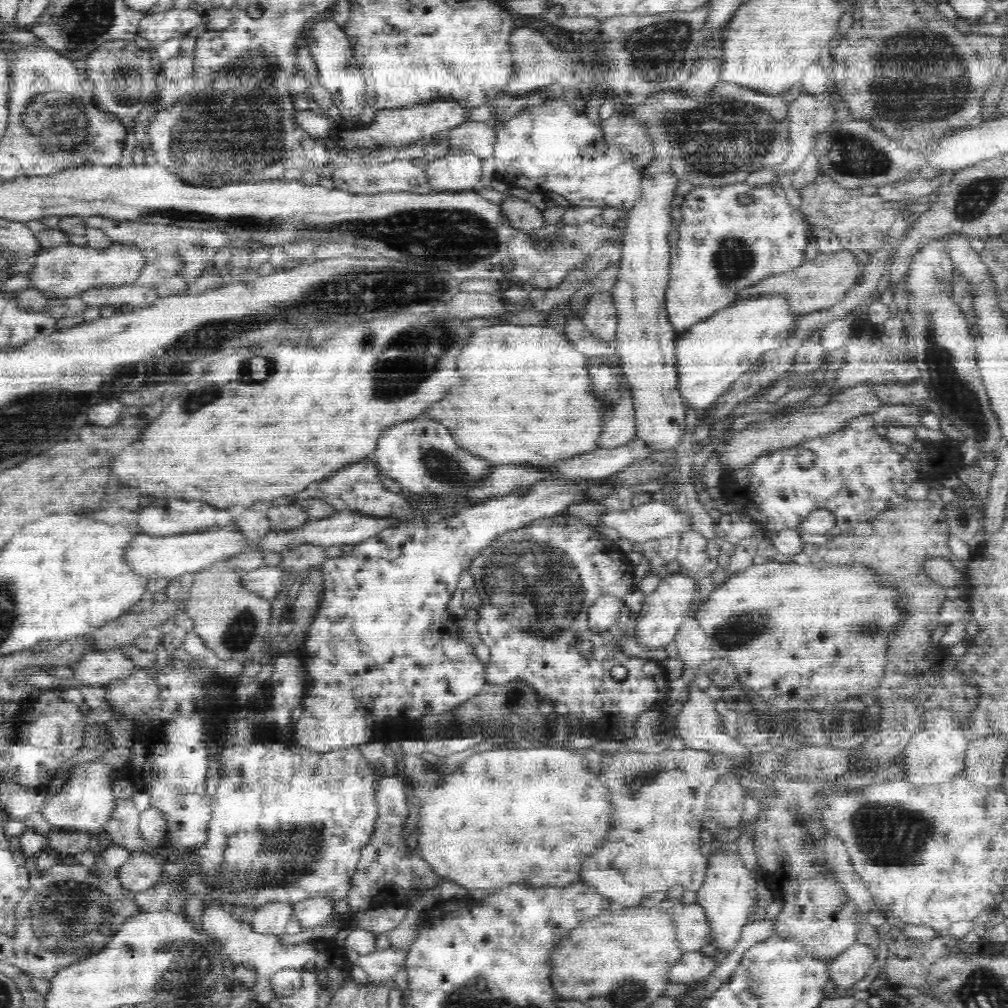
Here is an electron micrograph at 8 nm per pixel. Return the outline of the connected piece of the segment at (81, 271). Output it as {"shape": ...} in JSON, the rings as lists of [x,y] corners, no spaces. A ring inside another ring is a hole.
{"shape":[[[111,241],[106,248],[94,248],[88,244],[76,246],[67,242],[41,249],[35,267],[28,274],[31,278],[30,286],[41,290],[50,298],[83,296],[88,288],[132,284],[136,282],[147,264],[145,249],[137,244],[129,244],[128,241]]]}

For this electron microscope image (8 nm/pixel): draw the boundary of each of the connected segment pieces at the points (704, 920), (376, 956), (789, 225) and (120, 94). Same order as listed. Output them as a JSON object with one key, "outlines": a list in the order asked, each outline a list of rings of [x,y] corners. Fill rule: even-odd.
{"outlines":[[[[679,904],[673,909],[674,921],[677,922],[678,940],[686,952],[694,952],[714,944],[717,930],[710,922],[706,909],[701,905]]],[[[375,948],[368,954],[359,955],[353,965],[362,968],[373,984],[380,985],[392,980],[397,972],[405,970],[408,953],[409,948]]],[[[736,180],[718,186],[698,186],[685,194],[681,210],[680,235],[671,246],[669,282],[665,294],[669,321],[679,333],[715,312],[734,306],[742,292],[758,286],[763,280],[801,267],[807,260],[807,248],[814,241],[814,226],[809,223],[808,216],[800,208],[790,205],[786,189],[778,182],[772,186],[771,182],[750,184],[746,180]],[[740,196],[748,196],[750,202],[742,204]]],[[[133,39],[106,40],[96,46],[85,58],[86,68],[82,69],[92,87],[93,102],[101,110],[124,120],[135,119],[142,110],[142,104],[154,99],[160,87],[159,75],[150,64],[150,51],[138,47]]]]}

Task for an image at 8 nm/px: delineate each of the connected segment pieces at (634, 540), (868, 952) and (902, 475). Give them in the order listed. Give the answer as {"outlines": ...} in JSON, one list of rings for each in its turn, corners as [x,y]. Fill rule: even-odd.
{"outlines":[[[[653,500],[634,506],[630,510],[610,510],[603,516],[600,527],[615,528],[619,540],[630,544],[643,544],[648,540],[660,540],[673,528],[682,533],[691,530],[683,515],[676,514],[668,504]]],[[[854,940],[832,959],[830,973],[833,982],[837,988],[849,988],[869,973],[876,959],[876,952],[869,945]]],[[[862,413],[859,414],[858,417],[851,417],[851,420],[847,421],[847,424],[844,425],[842,429],[835,430],[835,432],[822,436],[811,436],[810,439],[805,439],[800,445],[786,446],[784,449],[767,450],[766,453],[759,454],[758,457],[752,458],[750,463],[744,464],[743,466],[740,466],[740,468],[729,468],[729,465],[726,465],[723,468],[723,477],[718,487],[720,489],[718,495],[722,499],[726,500],[727,510],[736,511],[736,513],[744,515],[744,517],[750,519],[750,523],[754,525],[754,532],[758,531],[758,533],[762,533],[763,540],[770,540],[770,536],[774,533],[780,532],[786,528],[792,528],[792,526],[798,526],[798,524],[800,524],[804,518],[808,517],[814,510],[818,510],[819,508],[829,510],[835,514],[836,522],[827,533],[822,536],[814,536],[808,533],[803,534],[803,538],[812,538],[812,542],[816,542],[816,544],[823,544],[831,537],[842,532],[846,532],[852,524],[868,521],[871,518],[874,518],[874,516],[876,516],[879,512],[882,512],[882,510],[894,508],[898,502],[902,503],[907,498],[906,491],[909,489],[909,485],[915,481],[919,481],[920,478],[923,480],[923,477],[921,477],[922,474],[920,474],[920,464],[915,464],[906,460],[904,455],[897,452],[895,450],[897,444],[888,440],[888,438],[882,438],[882,436],[876,432],[876,427],[878,425],[878,421],[874,420],[874,413]],[[804,447],[814,451],[817,455],[816,463],[814,463],[814,466],[811,468],[806,468],[806,466],[798,464],[797,462],[797,455],[799,454],[798,451]]]]}

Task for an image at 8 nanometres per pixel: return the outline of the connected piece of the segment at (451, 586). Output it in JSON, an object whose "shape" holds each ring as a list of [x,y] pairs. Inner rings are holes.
{"shape":[[[617,476],[547,477],[526,486],[528,492],[522,496],[510,493],[463,507],[452,522],[412,521],[382,528],[355,545],[351,552],[326,560],[322,568],[324,600],[299,655],[306,663],[311,682],[301,703],[303,713],[293,724],[297,744],[320,753],[373,741],[385,743],[389,739],[386,731],[393,728],[386,718],[404,715],[420,719],[426,714],[446,713],[478,694],[487,683],[484,663],[476,659],[472,646],[459,636],[457,620],[446,611],[449,598],[456,591],[458,576],[464,570],[464,558],[474,557],[478,548],[490,544],[494,536],[506,530],[520,528],[542,516],[564,513],[573,504],[598,503],[616,496],[620,488],[631,486]],[[378,724],[384,740],[376,738]]]}

